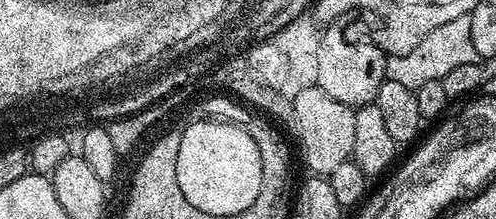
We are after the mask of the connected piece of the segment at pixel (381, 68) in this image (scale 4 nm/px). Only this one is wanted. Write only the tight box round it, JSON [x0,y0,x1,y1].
[313,26,387,108]

